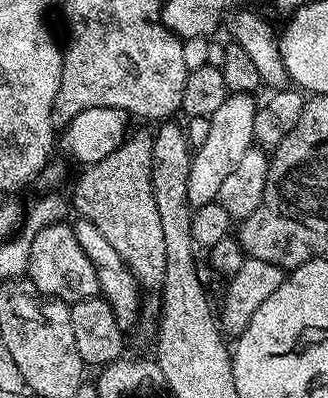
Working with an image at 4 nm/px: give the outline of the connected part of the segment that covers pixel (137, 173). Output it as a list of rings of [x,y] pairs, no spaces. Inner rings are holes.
[[[148,129],[138,130],[129,135],[126,141],[122,142],[114,152],[108,152],[108,156],[104,156],[104,160],[99,162],[91,162],[85,167],[86,170],[74,182],[74,202],[72,198],[72,206],[78,209],[76,212],[78,218],[87,218],[92,224],[96,224],[96,228],[100,228],[100,232],[108,239],[108,244],[112,244],[112,248],[116,248],[116,253],[120,255],[120,260],[124,260],[124,264],[128,264],[128,268],[132,272],[132,276],[138,282],[139,287],[143,291],[157,291],[161,287],[164,280],[164,272],[166,271],[166,257],[164,256],[164,232],[160,225],[160,212],[156,209],[156,196],[152,192],[152,144],[154,143],[153,133]]]

